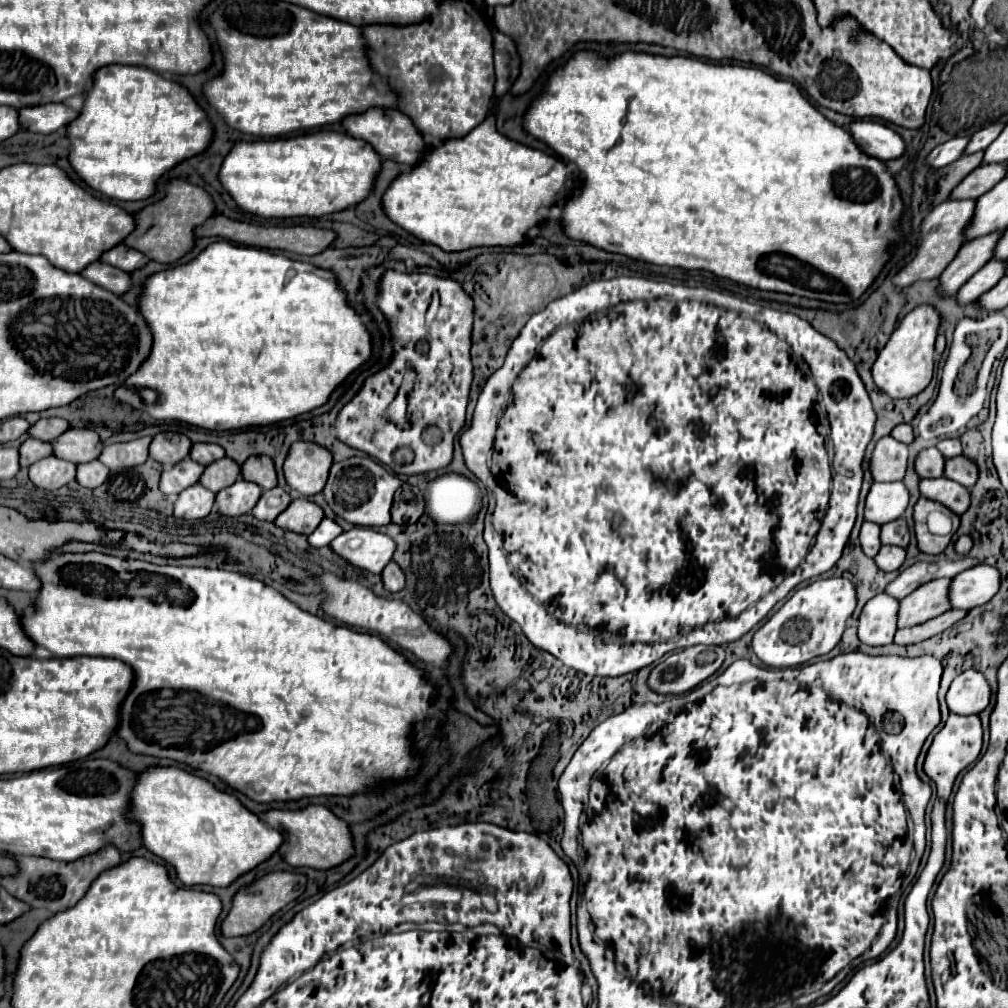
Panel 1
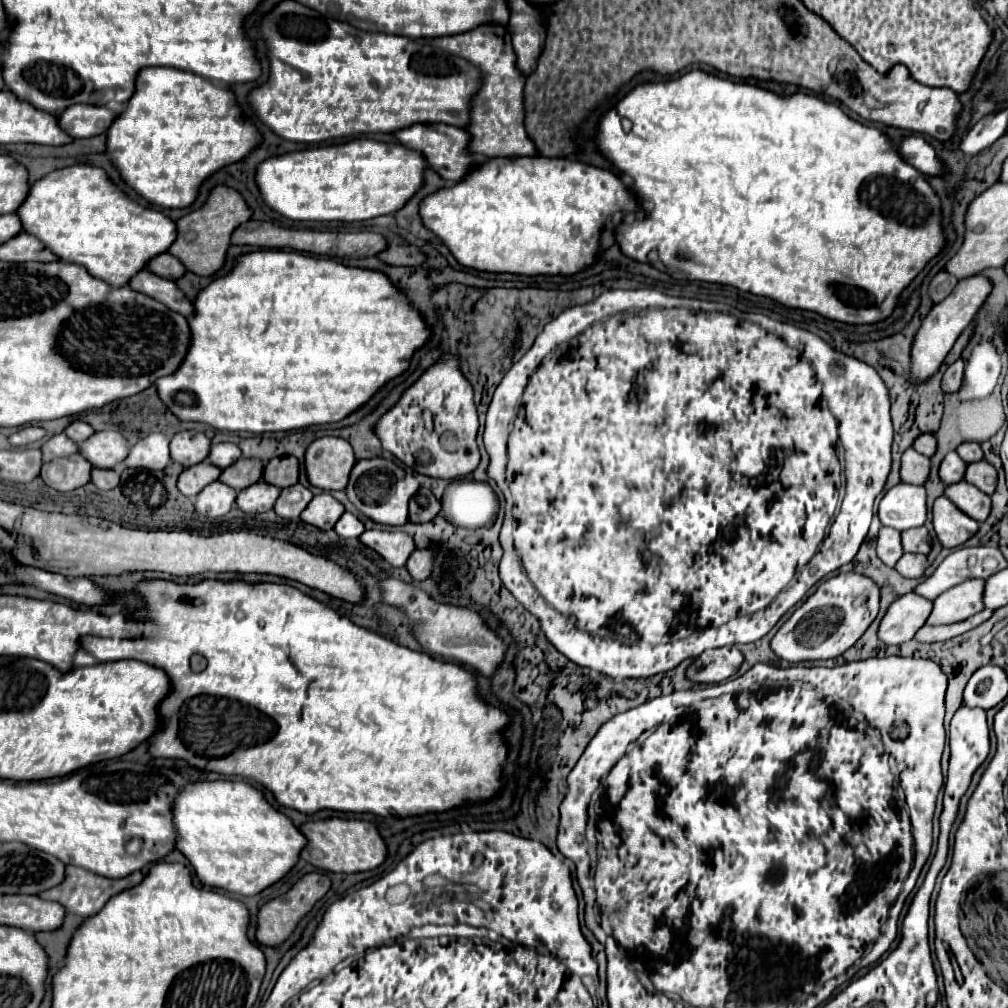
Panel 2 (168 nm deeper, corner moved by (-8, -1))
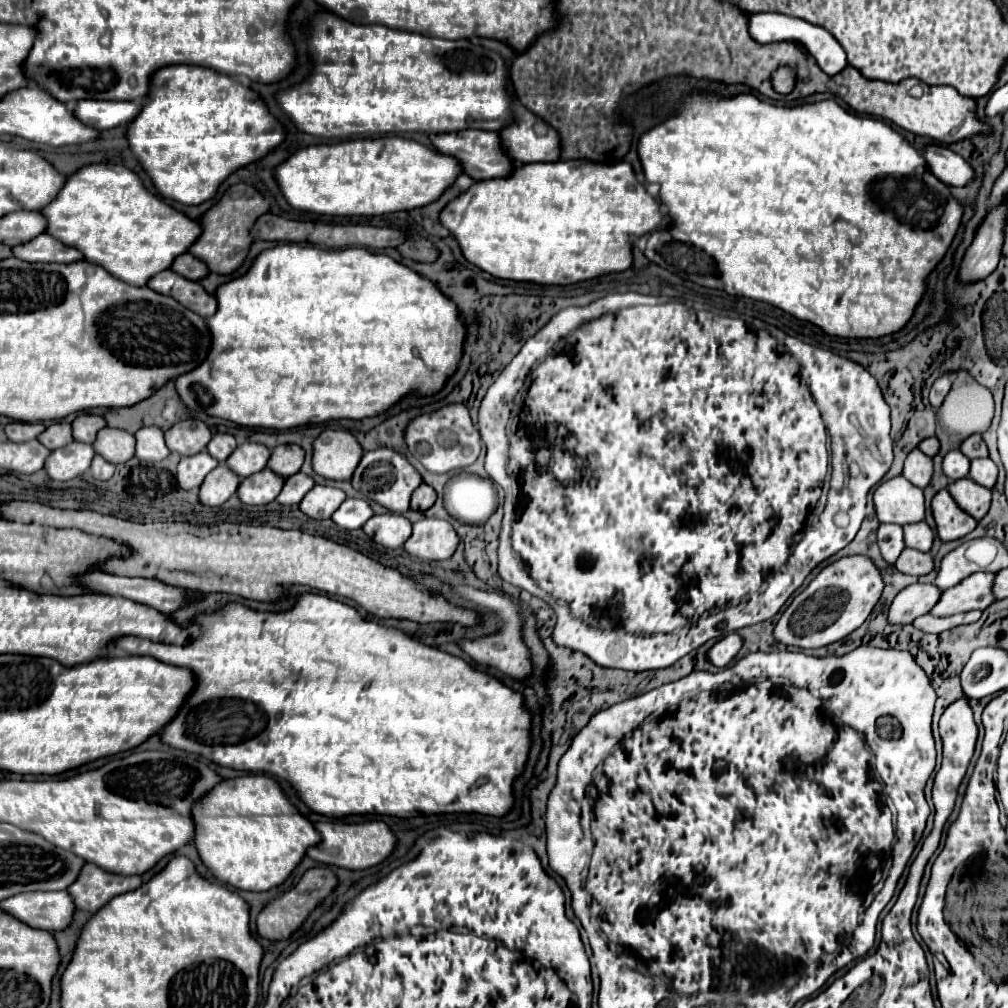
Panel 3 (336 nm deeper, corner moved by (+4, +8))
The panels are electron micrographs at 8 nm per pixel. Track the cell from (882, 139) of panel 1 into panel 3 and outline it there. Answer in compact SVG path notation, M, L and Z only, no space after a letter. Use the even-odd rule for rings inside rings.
M927 145L923 149L923 159L927 169L945 185L963 187L973 179L973 169L969 167L969 163L947 147Z

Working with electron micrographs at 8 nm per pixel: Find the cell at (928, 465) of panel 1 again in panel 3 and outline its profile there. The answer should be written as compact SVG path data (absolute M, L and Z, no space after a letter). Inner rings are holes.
M951 449L945 457L943 457L943 473L955 481L955 479L961 479L961 477L967 477L967 471L969 471L969 459L959 451L959 449Z

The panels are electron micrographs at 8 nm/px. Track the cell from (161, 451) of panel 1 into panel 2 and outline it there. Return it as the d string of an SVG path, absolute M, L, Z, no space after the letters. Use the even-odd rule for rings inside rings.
M185 430L171 440L171 460L183 464L185 468L203 462L209 456L211 440L203 432Z

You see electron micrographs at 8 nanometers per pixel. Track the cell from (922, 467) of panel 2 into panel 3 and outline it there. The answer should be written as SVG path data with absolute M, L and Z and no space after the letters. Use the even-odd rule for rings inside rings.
M911 449L903 463L903 475L905 475L905 479L909 479L911 483L915 483L917 487L923 489L933 475L931 457L921 453L919 449Z

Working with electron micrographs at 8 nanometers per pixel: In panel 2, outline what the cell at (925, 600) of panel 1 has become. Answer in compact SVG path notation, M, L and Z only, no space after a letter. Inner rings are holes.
M967 580L949 588L933 600L933 612L927 618L927 624L955 624L971 618L985 608L983 590L985 580Z

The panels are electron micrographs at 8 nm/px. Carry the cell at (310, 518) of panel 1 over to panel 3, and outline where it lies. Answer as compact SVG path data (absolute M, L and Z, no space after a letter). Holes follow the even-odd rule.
M315 485L299 503L299 509L311 519L329 519L337 507L347 499L341 489Z

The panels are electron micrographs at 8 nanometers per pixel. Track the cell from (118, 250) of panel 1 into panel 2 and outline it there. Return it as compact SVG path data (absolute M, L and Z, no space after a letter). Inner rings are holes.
M159 254L157 258L153 258L149 262L147 270L155 272L161 278L167 278L167 280L177 280L177 278L181 278L187 272L185 266L175 256L171 256L171 254Z

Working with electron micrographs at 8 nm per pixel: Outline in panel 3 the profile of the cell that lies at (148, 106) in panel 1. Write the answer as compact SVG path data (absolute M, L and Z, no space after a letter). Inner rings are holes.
M167 65L151 75L147 103L143 103L137 117L129 121L125 139L143 171L165 199L183 205L199 205L215 195L219 183L231 171L261 159L267 151L277 147L283 141L283 127L267 111L255 91L233 81L229 75L197 65Z

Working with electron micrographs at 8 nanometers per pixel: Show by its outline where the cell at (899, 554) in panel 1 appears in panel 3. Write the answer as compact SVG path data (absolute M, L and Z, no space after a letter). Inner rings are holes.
M905 547L895 561L895 567L907 575L925 575L933 569L933 557L929 553Z

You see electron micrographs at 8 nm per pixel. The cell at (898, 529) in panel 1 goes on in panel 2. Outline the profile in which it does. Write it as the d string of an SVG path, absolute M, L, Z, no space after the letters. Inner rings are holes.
M925 526L921 528L911 528L901 534L903 538L903 550L905 552L919 552L919 554L929 554L931 552L931 538Z

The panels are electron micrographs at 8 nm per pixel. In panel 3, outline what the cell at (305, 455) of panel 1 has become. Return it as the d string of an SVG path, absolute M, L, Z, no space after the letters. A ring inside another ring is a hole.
M325 429L313 441L313 471L325 479L349 479L357 461L361 461L361 445L343 429Z

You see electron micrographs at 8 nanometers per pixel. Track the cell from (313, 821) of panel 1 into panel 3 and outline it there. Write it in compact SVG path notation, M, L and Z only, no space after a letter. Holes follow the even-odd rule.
M361 821L361 823L313 823L315 831L321 835L321 841L307 849L307 857L317 863L345 867L345 869L367 869L381 863L395 847L395 835L383 821Z

